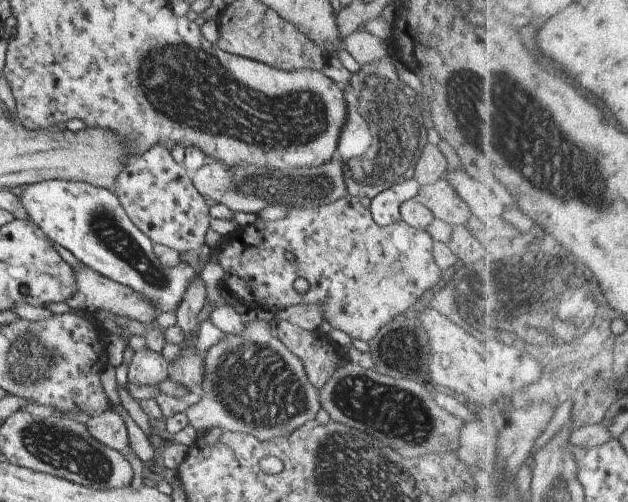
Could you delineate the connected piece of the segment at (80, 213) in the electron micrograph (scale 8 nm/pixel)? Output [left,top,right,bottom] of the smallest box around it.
[18,180,196,313]

